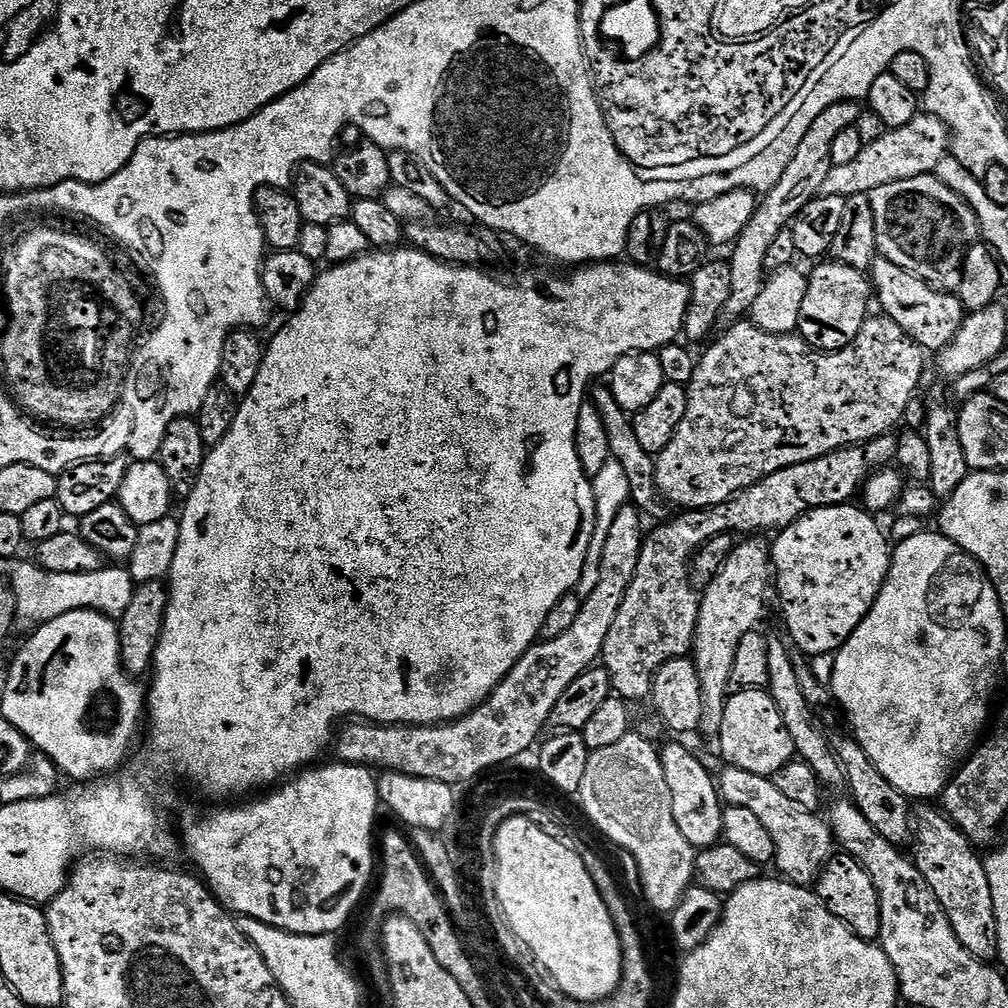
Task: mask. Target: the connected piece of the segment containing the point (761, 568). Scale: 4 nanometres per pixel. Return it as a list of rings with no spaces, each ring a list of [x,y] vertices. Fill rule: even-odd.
[[[744,538],[736,545],[736,549],[726,558],[726,562],[720,567],[720,572],[703,589],[700,597],[700,613],[698,614],[698,626],[696,627],[696,638],[694,641],[694,659],[698,678],[702,682],[702,696],[704,698],[704,713],[700,723],[700,732],[703,735],[719,737],[722,726],[722,714],[724,713],[724,702],[730,695],[728,683],[730,674],[734,670],[734,656],[738,654],[738,644],[746,634],[750,634],[757,627],[756,624],[764,616],[764,599],[770,592],[770,581],[774,576],[772,557],[767,543],[763,544],[760,538]]]

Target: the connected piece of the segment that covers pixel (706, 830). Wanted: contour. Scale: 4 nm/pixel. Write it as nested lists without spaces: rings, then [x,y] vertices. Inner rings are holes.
[[[668,744],[659,749],[662,774],[670,786],[670,802],[674,806],[674,822],[682,830],[682,838],[694,849],[709,848],[721,843],[724,834],[724,809],[718,780],[684,744]]]

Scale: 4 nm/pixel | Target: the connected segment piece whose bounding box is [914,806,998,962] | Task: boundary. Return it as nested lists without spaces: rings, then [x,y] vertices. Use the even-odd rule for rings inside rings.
[[[939,807],[921,808],[924,809],[921,812],[919,809],[914,816],[916,868],[922,878],[930,882],[930,890],[934,890],[942,910],[946,910],[946,918],[950,918],[950,926],[954,926],[958,942],[962,942],[962,946],[980,960],[995,961],[998,956],[998,922],[994,914],[994,898],[990,894],[990,878],[986,878],[981,853]]]

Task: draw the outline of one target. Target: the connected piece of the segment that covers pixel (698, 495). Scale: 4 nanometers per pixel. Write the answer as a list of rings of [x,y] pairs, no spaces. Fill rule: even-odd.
[[[883,314],[869,315],[868,321],[862,326],[854,343],[837,352],[820,352],[810,347],[799,334],[770,334],[757,324],[753,324],[748,318],[739,320],[737,324],[723,329],[719,334],[720,337],[717,335],[707,345],[709,348],[705,350],[704,357],[700,356],[695,361],[696,369],[693,371],[693,378],[686,385],[688,390],[686,418],[682,418],[674,438],[670,438],[670,446],[666,446],[666,450],[662,450],[660,455],[655,457],[656,489],[663,494],[669,505],[676,507],[677,504],[680,510],[718,506],[731,496],[736,496],[742,490],[754,486],[754,482],[774,474],[774,470],[786,470],[786,466],[794,466],[798,462],[810,462],[814,458],[822,458],[839,448],[845,448],[851,444],[865,444],[867,440],[889,435],[893,431],[892,427],[903,421],[906,406],[909,405],[912,397],[917,395],[916,387],[924,376],[925,349],[915,344],[906,334],[906,330],[898,326],[898,322],[894,322]]]

